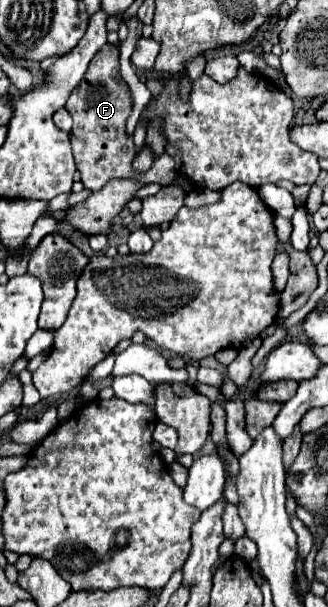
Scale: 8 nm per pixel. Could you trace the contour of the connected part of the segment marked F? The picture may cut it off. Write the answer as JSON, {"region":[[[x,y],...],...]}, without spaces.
{"region":[[[104,44],[98,50],[88,66],[84,80],[70,94],[66,110],[74,118],[74,126],[70,130],[72,150],[86,190],[96,192],[114,178],[132,178],[142,186],[148,186],[156,182],[156,172],[168,172],[170,168],[166,164],[174,164],[174,160],[164,152],[162,156],[154,158],[154,164],[148,172],[134,172],[132,168],[132,162],[136,158],[136,146],[132,136],[126,132],[126,120],[132,112],[132,92],[120,76],[118,46]]]}

